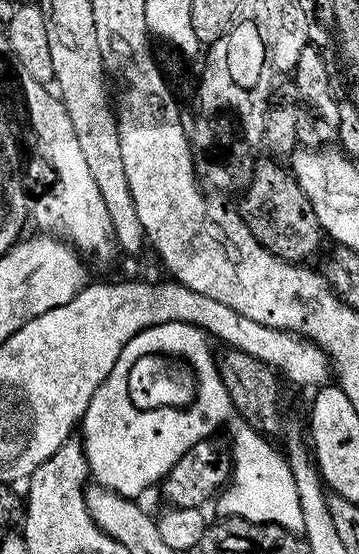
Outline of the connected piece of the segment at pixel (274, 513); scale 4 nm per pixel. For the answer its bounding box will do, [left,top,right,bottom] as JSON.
[215,423,305,533]

